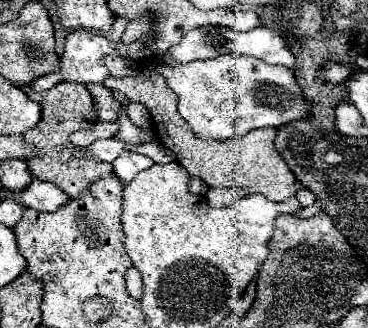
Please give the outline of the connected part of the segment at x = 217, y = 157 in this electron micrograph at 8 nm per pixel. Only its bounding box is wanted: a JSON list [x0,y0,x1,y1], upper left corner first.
[103,58,295,202]

